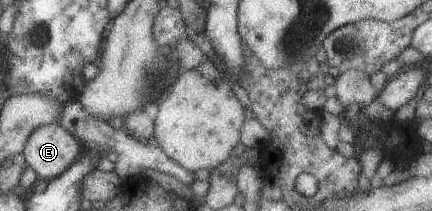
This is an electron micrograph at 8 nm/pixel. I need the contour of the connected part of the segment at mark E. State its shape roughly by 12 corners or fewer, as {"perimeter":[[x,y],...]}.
{"perimeter":[[57,122],[37,126],[21,155],[52,180],[85,146]]}

